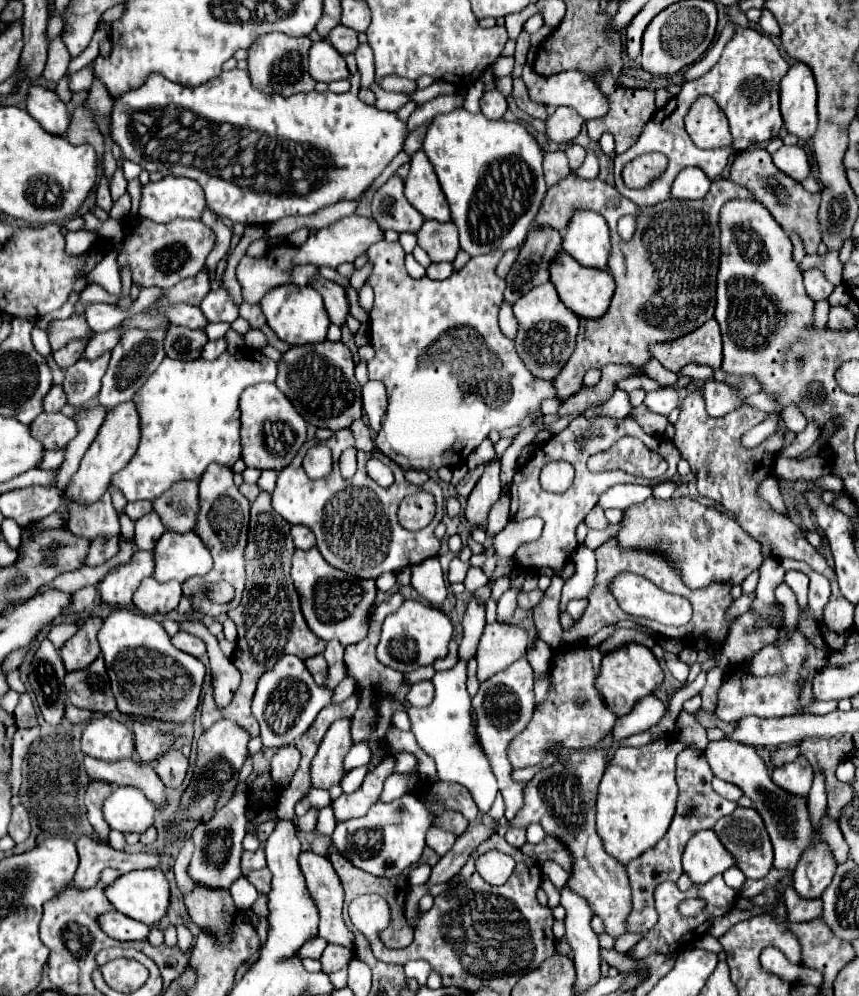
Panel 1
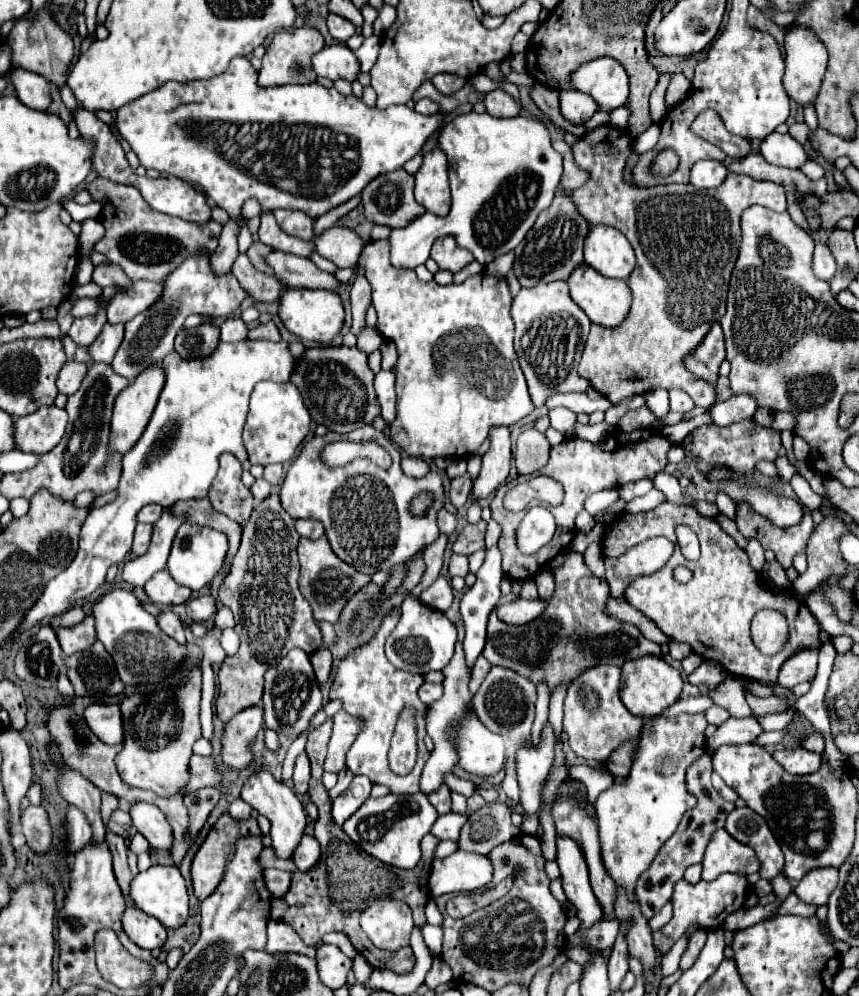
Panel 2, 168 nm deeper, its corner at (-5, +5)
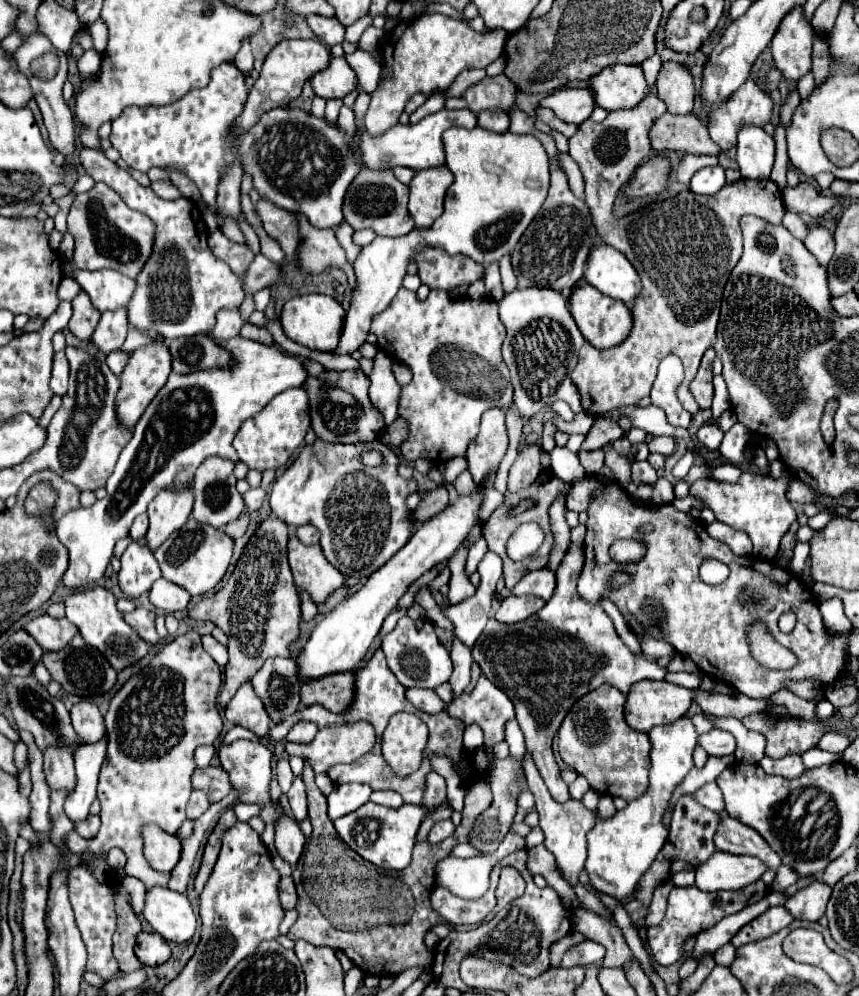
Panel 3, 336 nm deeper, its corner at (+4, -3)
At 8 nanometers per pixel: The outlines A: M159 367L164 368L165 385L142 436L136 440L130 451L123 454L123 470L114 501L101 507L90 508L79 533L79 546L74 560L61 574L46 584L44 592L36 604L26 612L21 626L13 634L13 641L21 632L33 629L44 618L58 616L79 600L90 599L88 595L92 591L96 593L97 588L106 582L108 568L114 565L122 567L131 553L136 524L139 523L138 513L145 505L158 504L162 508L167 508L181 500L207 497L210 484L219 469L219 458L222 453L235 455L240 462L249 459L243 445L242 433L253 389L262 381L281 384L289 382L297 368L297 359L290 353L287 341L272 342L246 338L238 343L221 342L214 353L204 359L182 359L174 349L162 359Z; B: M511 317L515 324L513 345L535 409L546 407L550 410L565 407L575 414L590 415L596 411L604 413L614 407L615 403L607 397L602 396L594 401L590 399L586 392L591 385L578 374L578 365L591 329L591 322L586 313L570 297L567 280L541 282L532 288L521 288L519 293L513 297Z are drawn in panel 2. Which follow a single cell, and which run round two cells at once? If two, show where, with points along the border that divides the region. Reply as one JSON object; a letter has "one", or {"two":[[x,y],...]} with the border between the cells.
{"A":"one","B":{"two":[[585,394],[578,391],[557,392],[545,401],[545,406]]}}

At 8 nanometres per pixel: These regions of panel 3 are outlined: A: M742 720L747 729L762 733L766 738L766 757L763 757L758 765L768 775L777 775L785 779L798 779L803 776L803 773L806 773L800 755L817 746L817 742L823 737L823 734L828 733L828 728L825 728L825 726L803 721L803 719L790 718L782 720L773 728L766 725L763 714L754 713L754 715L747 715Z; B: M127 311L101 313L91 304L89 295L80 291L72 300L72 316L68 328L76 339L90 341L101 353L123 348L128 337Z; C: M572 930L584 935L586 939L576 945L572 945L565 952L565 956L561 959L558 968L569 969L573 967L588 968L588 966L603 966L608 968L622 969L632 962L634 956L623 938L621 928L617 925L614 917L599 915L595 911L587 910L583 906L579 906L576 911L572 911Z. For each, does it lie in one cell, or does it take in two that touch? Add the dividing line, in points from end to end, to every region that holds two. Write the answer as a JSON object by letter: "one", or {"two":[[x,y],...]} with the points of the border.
{"A":{"two":[[799,755],[789,753],[780,758],[766,756]]},"B":{"two":[[102,313],[89,337],[90,340]]},"C":{"two":[[586,938],[595,940],[604,948],[605,953],[601,964]]}}

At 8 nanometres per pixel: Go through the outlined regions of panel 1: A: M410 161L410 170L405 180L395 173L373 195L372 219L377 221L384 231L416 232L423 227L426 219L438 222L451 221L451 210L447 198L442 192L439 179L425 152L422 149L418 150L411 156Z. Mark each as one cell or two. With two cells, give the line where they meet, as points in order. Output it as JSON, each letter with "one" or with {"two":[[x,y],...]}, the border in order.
{"A":{"two":[[404,180],[403,192],[406,199],[426,218]]}}

